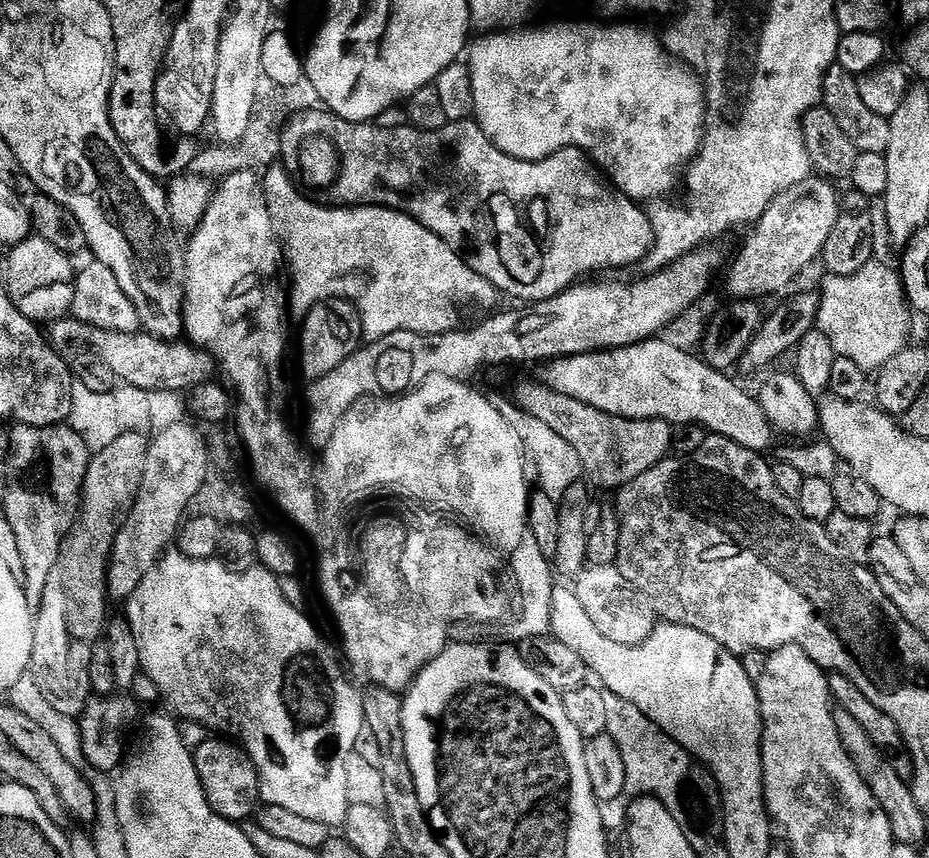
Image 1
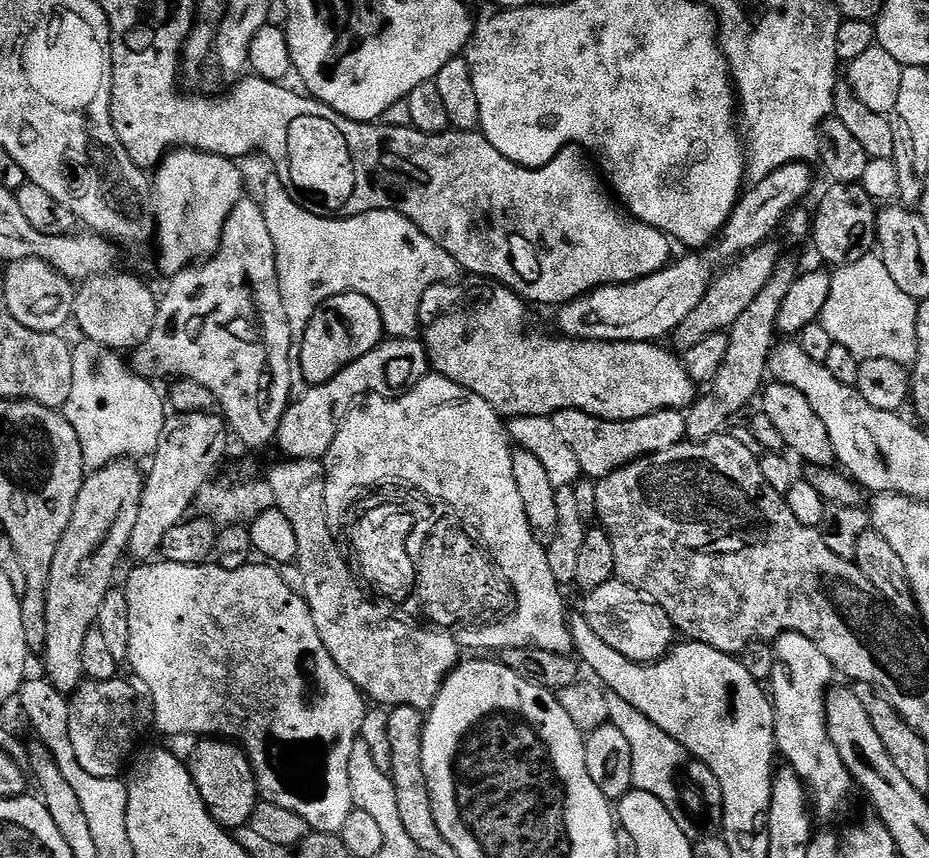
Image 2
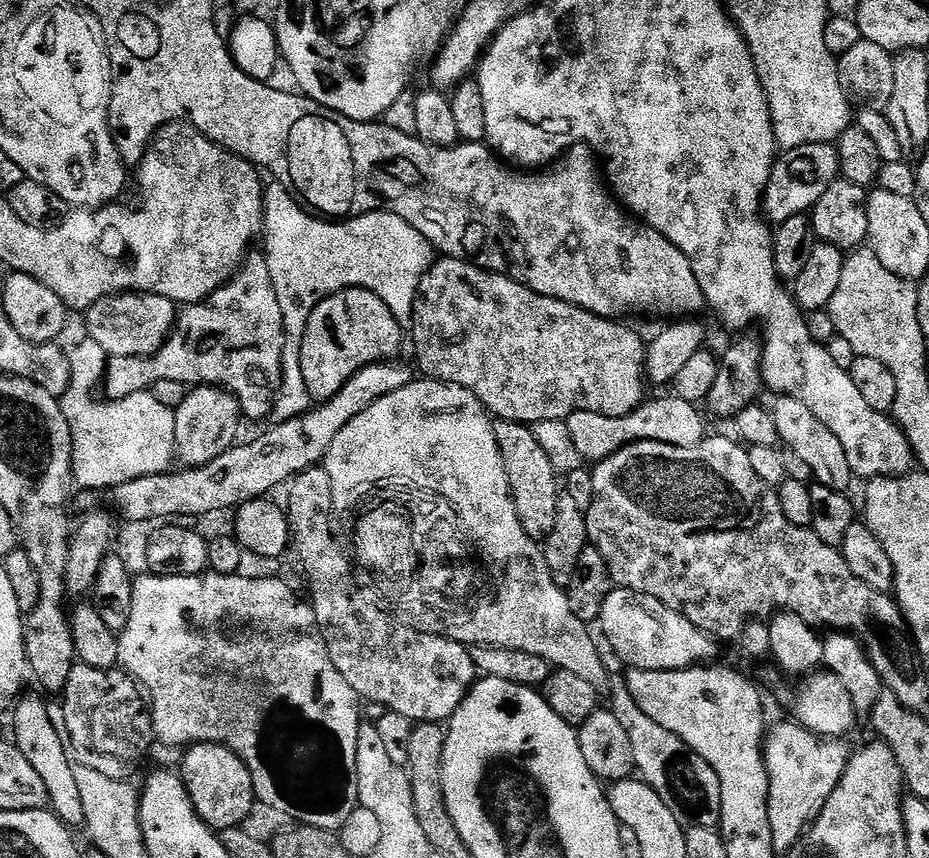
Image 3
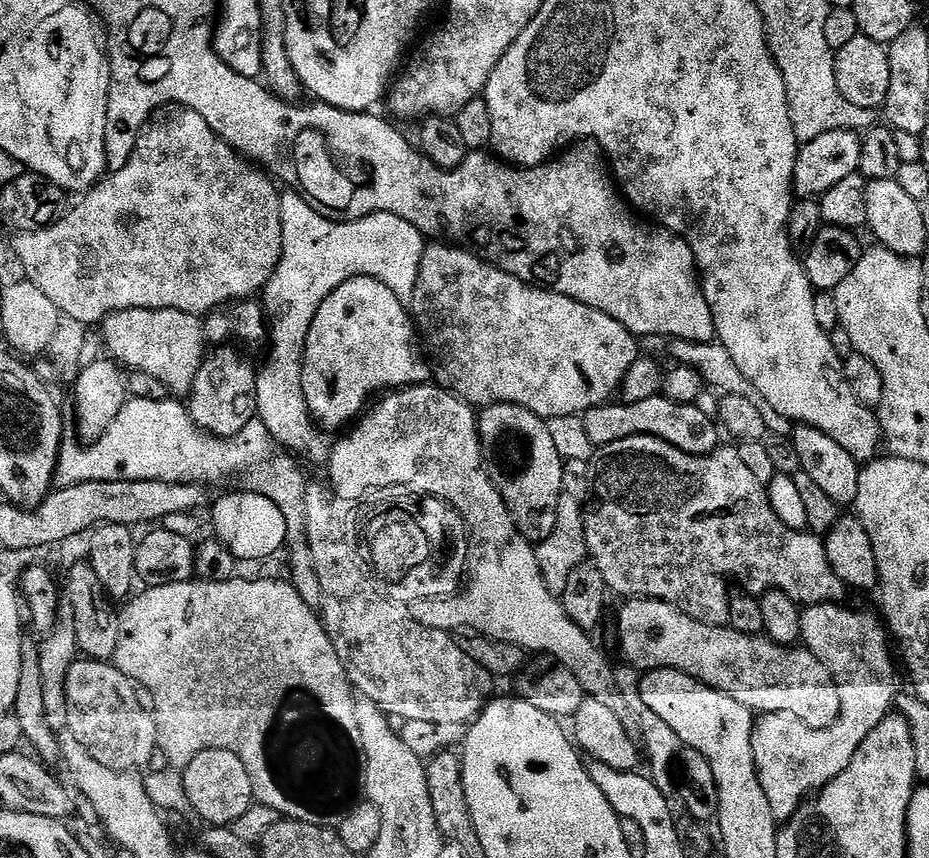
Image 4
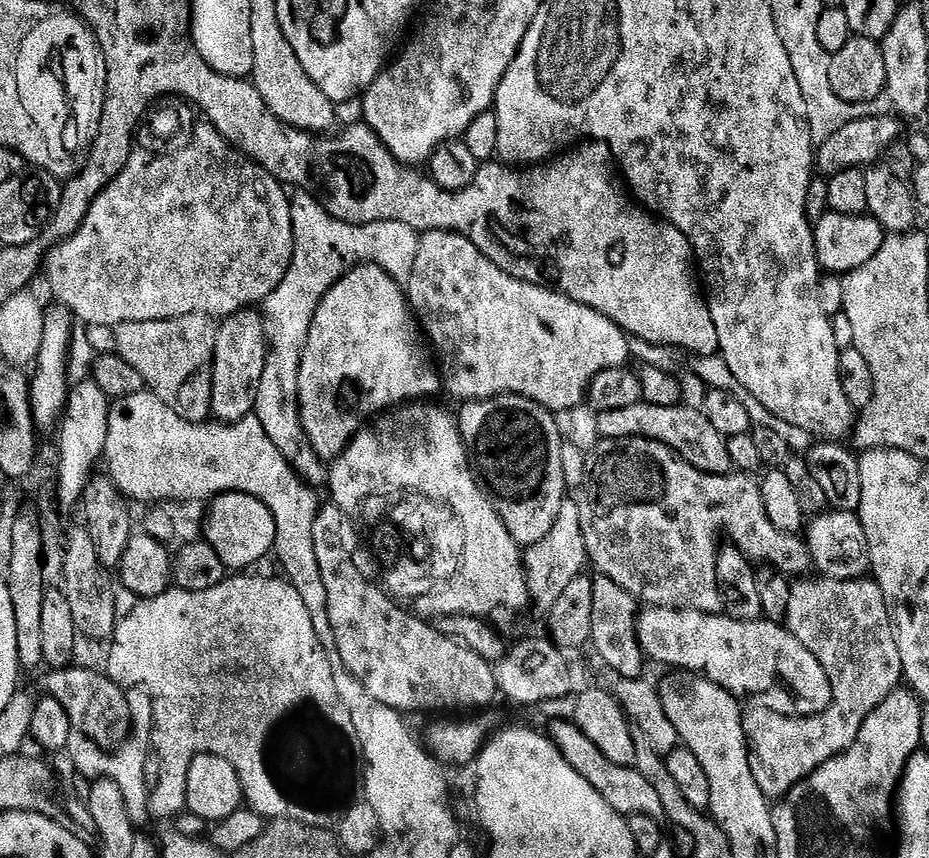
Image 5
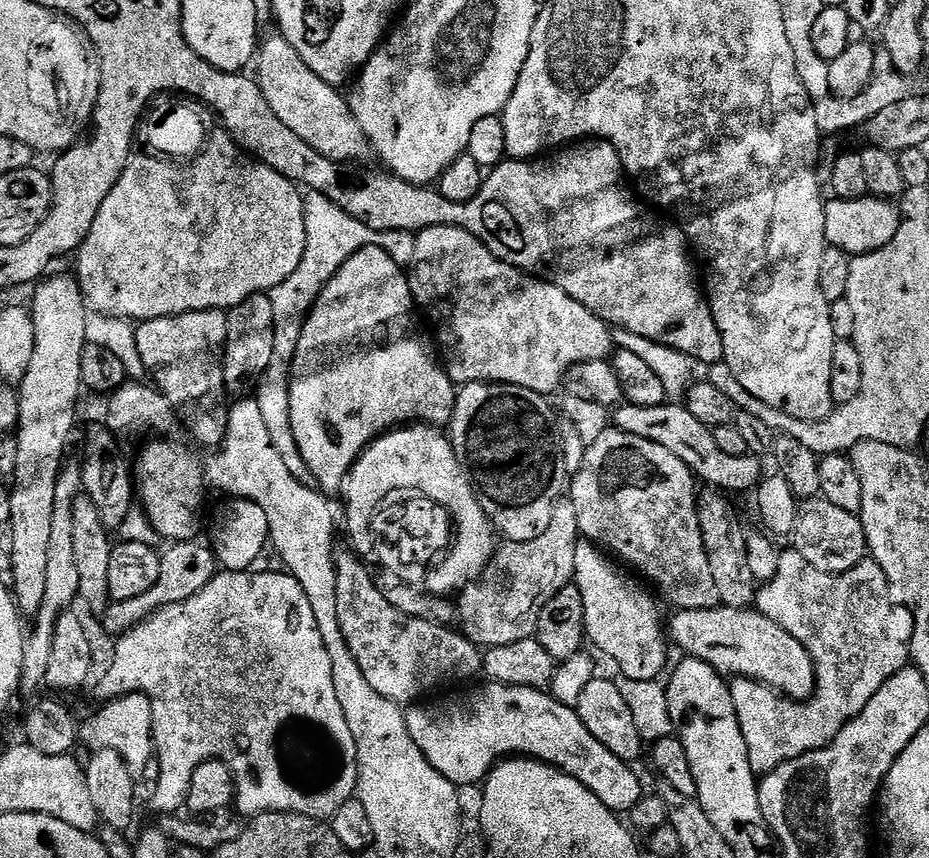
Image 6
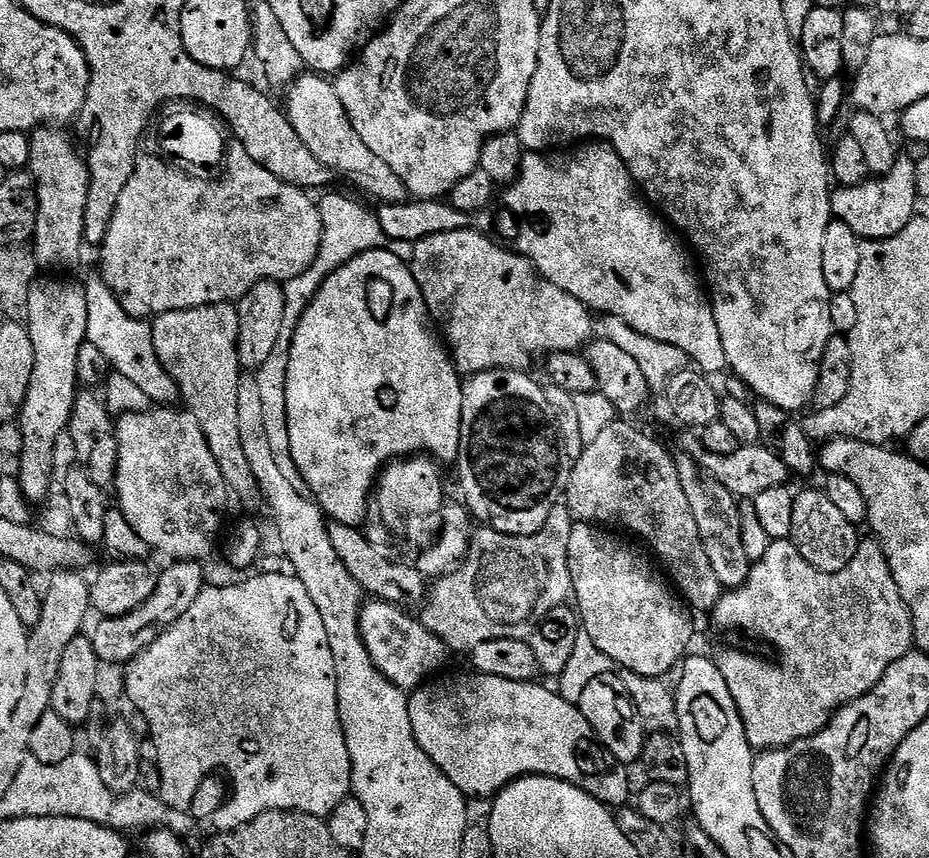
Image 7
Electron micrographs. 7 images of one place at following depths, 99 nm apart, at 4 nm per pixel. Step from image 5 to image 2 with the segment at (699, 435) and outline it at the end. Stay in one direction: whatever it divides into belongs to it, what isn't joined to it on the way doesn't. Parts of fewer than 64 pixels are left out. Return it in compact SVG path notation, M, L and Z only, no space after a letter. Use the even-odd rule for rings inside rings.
M674 408L633 420L603 420L582 410L562 410L554 413L550 419L552 428L558 430L558 438L562 438L562 442L574 450L574 458L578 458L581 473L593 482L603 480L614 474L614 470L638 458L685 443L687 434L685 413Z

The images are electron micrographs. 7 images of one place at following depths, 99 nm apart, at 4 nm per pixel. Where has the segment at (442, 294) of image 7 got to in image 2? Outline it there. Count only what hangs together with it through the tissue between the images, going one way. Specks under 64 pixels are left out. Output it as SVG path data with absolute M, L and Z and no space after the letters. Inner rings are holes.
M493 283L469 308L438 317L422 332L431 371L478 394L482 402L490 402L494 411L504 418L551 418L562 410L582 410L603 420L633 420L671 408L687 410L697 401L698 385L686 374L684 361L675 351L667 352L656 342L569 340L563 334L547 336L544 332L524 332L528 328L528 308L517 292Z

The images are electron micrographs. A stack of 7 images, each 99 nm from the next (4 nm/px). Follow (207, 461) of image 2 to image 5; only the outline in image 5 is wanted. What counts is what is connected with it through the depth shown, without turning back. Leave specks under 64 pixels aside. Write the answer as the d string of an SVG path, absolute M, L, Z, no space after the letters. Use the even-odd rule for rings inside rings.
M246 307L219 321L212 363L212 416L217 421L233 424L255 413L267 353L266 326L259 311Z

